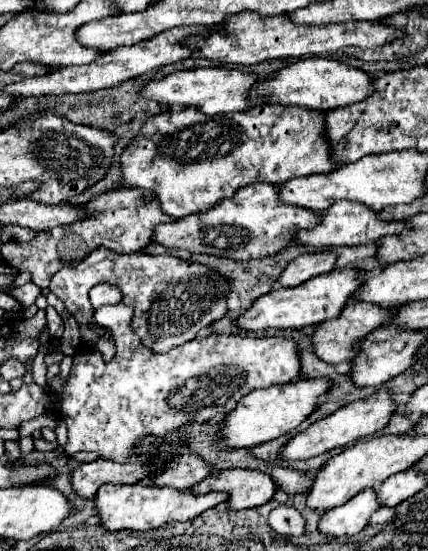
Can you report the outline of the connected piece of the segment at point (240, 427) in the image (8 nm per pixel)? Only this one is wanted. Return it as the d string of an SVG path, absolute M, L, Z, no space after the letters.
M320 377L320 379L298 379L294 383L280 383L268 389L258 389L248 393L246 399L238 403L234 413L226 415L224 439L220 441L220 447L222 449L254 447L296 429L312 411L316 411L318 399L326 395L330 387L332 387L332 379Z

